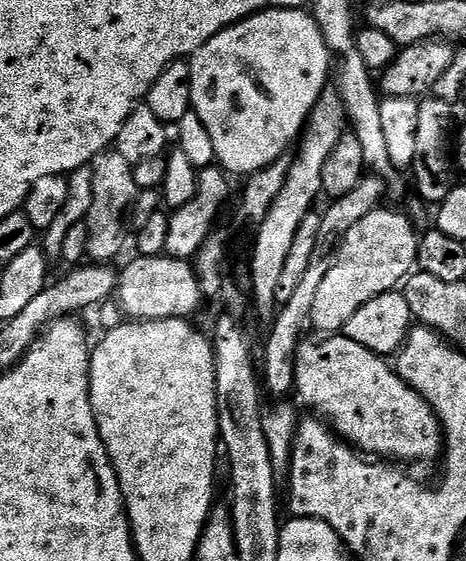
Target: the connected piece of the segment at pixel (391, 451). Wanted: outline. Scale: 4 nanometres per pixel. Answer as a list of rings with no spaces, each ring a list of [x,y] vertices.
[[[331,334],[320,340],[323,340],[320,344],[300,343],[295,355],[294,395],[299,396],[300,405],[308,404],[316,408],[320,412],[316,413],[329,422],[348,445],[363,454],[372,452],[375,458],[390,458],[392,461],[431,460],[444,451],[443,427],[439,424],[437,414],[424,396],[410,388],[392,365],[391,368],[387,365],[388,361],[384,357],[342,334]]]

